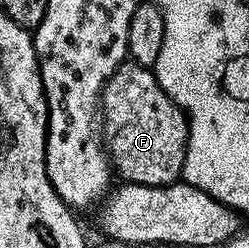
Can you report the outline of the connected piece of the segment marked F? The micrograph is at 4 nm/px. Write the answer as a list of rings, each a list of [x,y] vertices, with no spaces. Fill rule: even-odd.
[[[127,60],[120,68],[116,68],[114,75],[102,87],[100,118],[101,121],[106,121],[106,130],[110,133],[108,153],[112,159],[113,169],[117,173],[119,170],[126,182],[135,182],[141,186],[168,186],[182,178],[186,142],[190,139],[188,115],[166,95],[164,88],[160,88],[151,67]]]

